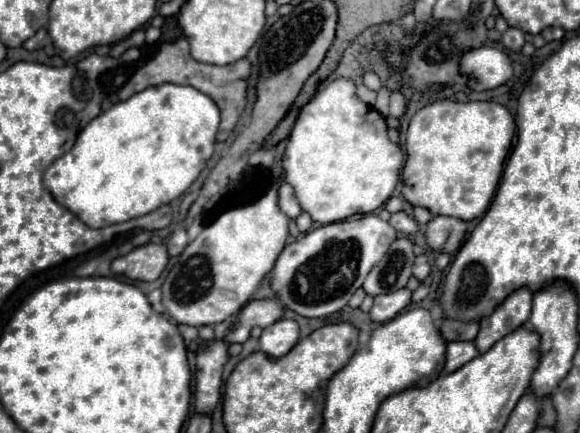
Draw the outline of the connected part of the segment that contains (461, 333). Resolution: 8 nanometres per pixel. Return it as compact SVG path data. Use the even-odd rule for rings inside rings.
M445 319L443 327L441 327L441 335L447 343L459 341L459 339L475 339L479 331L479 323L477 321L469 321L469 323L461 323L461 321L451 321Z

